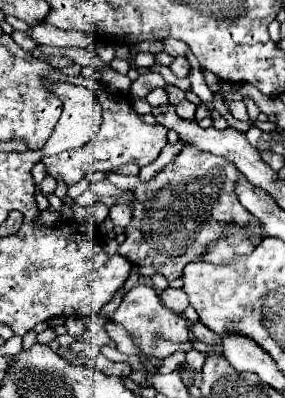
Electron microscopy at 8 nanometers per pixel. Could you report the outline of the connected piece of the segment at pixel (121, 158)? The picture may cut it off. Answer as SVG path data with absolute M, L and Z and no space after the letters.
M96 87L94 95L102 107L100 131L86 145L78 147L72 155L52 155L52 157L42 159L42 163L46 165L46 173L52 175L56 179L56 183L64 183L64 185L72 187L90 171L106 171L106 169L112 169L114 165L122 165L122 163L136 163L136 165L144 167L144 165L156 161L162 147L166 145L168 129L158 123L156 125L144 123L124 93L112 93L104 87Z

